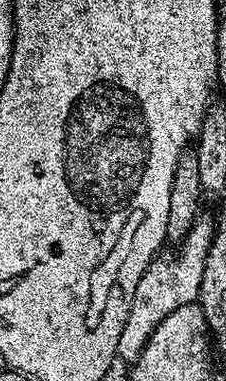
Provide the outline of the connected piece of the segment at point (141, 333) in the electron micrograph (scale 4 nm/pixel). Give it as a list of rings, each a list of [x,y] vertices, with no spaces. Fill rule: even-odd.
[[[155,258],[146,267],[146,273],[136,282],[134,296],[130,299],[130,312],[118,339],[117,355],[131,362],[137,361],[142,349],[150,340],[155,328],[166,316],[185,304],[193,304],[202,290],[202,274],[199,265],[190,260],[161,260]]]

